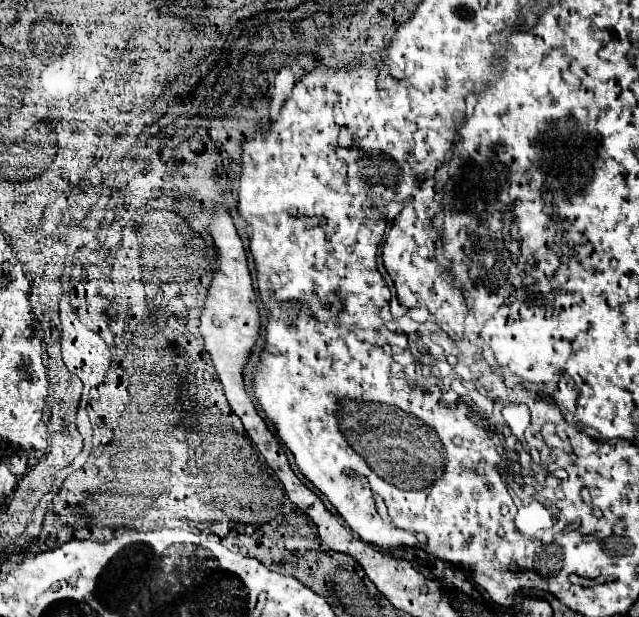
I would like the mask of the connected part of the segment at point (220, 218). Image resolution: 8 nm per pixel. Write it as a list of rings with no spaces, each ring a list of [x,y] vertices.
[[[224,205],[214,207],[212,223],[210,223],[210,237],[218,249],[220,255],[220,267],[214,273],[214,279],[208,289],[208,297],[200,315],[200,333],[204,337],[204,347],[216,367],[216,373],[220,377],[220,383],[224,385],[224,395],[232,407],[232,411],[242,419],[244,429],[252,437],[256,445],[260,445],[262,439],[260,431],[264,429],[262,417],[256,413],[244,383],[242,383],[242,367],[246,363],[246,355],[250,353],[254,341],[258,339],[258,327],[260,327],[260,313],[256,305],[256,293],[252,289],[252,277],[246,263],[246,251],[242,247],[242,241],[236,233],[236,227],[232,223],[232,217]]]

